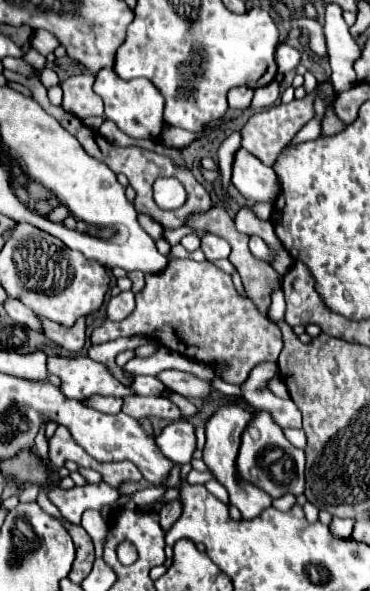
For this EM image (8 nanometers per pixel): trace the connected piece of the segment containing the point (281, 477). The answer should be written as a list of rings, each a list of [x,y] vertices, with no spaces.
[[[257,412],[253,420],[247,424],[241,436],[241,450],[237,458],[237,470],[241,478],[259,486],[273,498],[279,498],[287,492],[299,496],[305,488],[305,452],[295,448],[283,434],[281,426],[273,420],[269,412]]]

